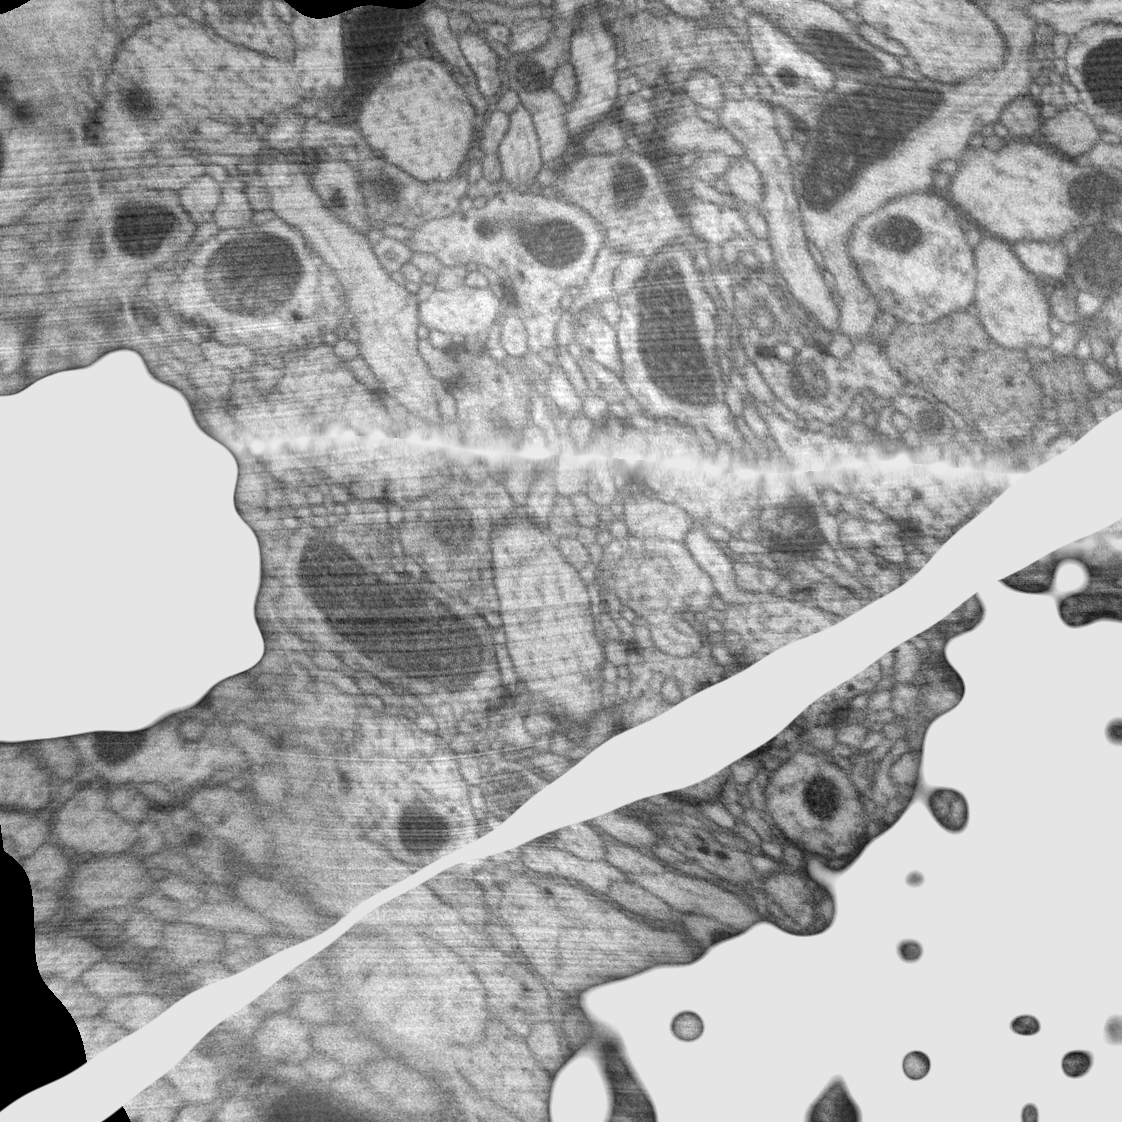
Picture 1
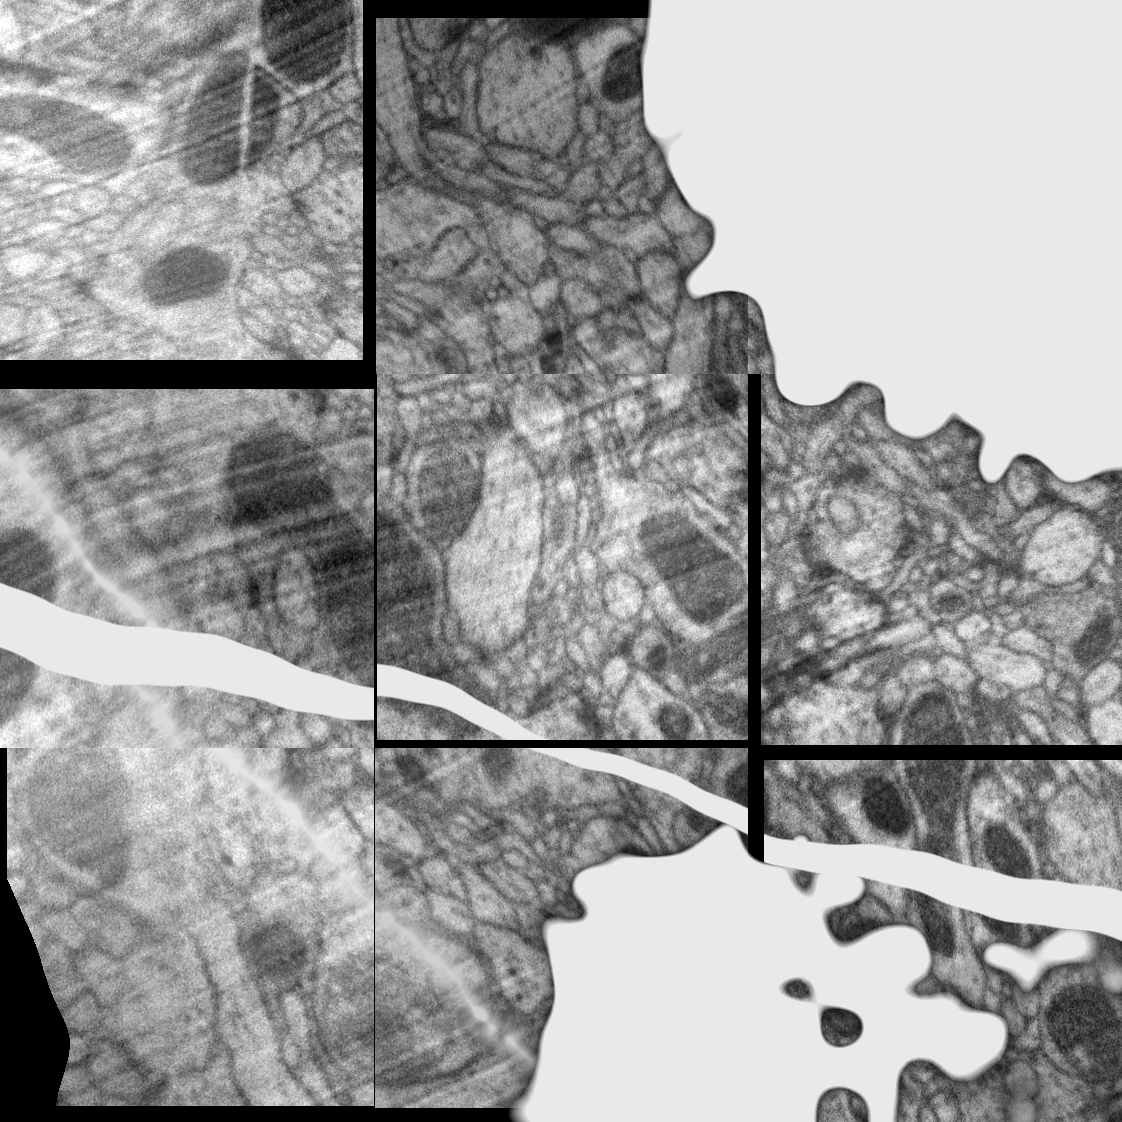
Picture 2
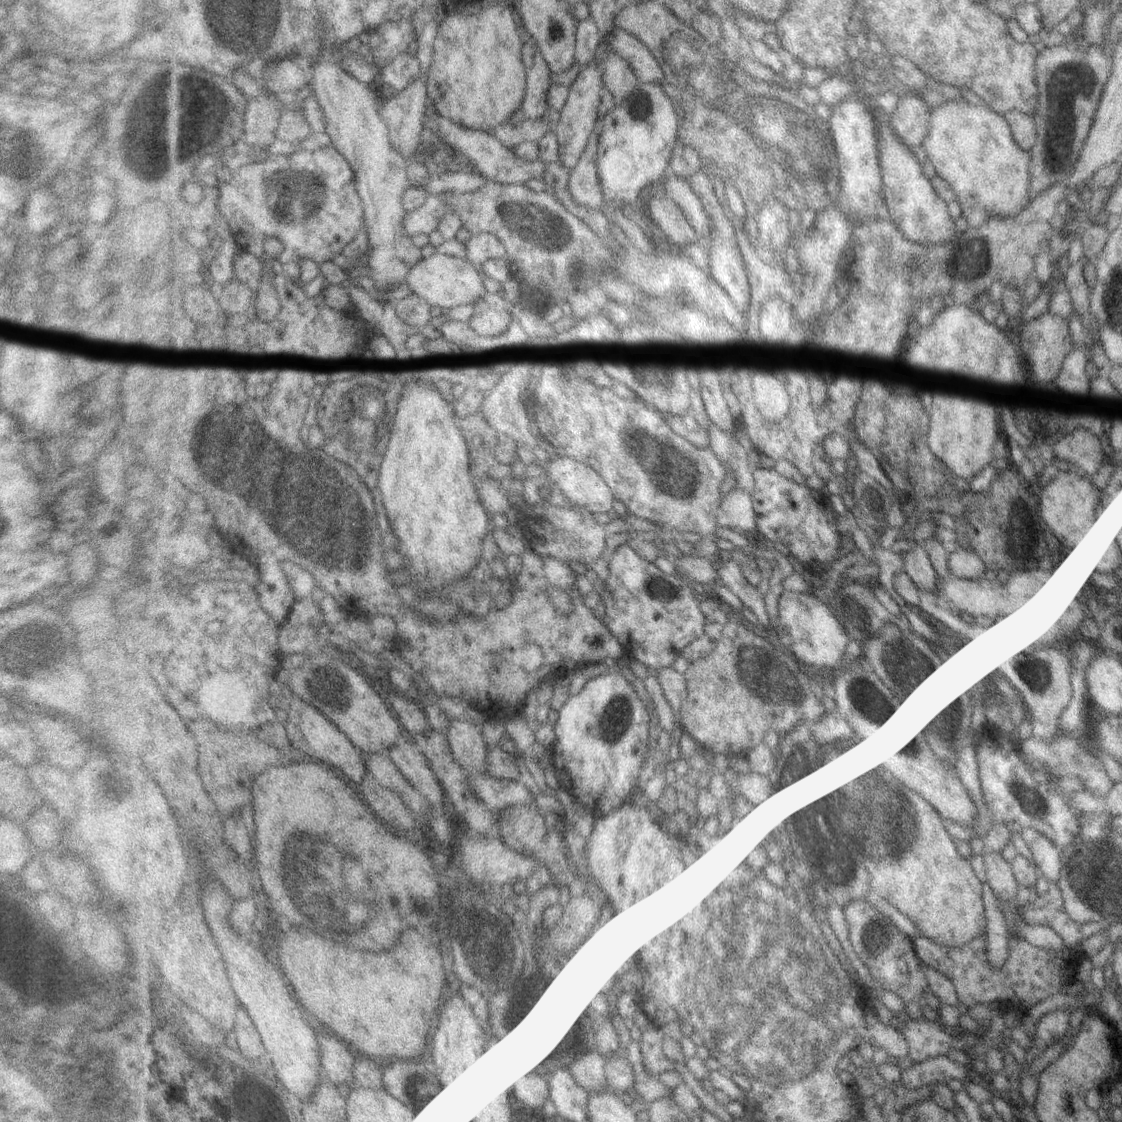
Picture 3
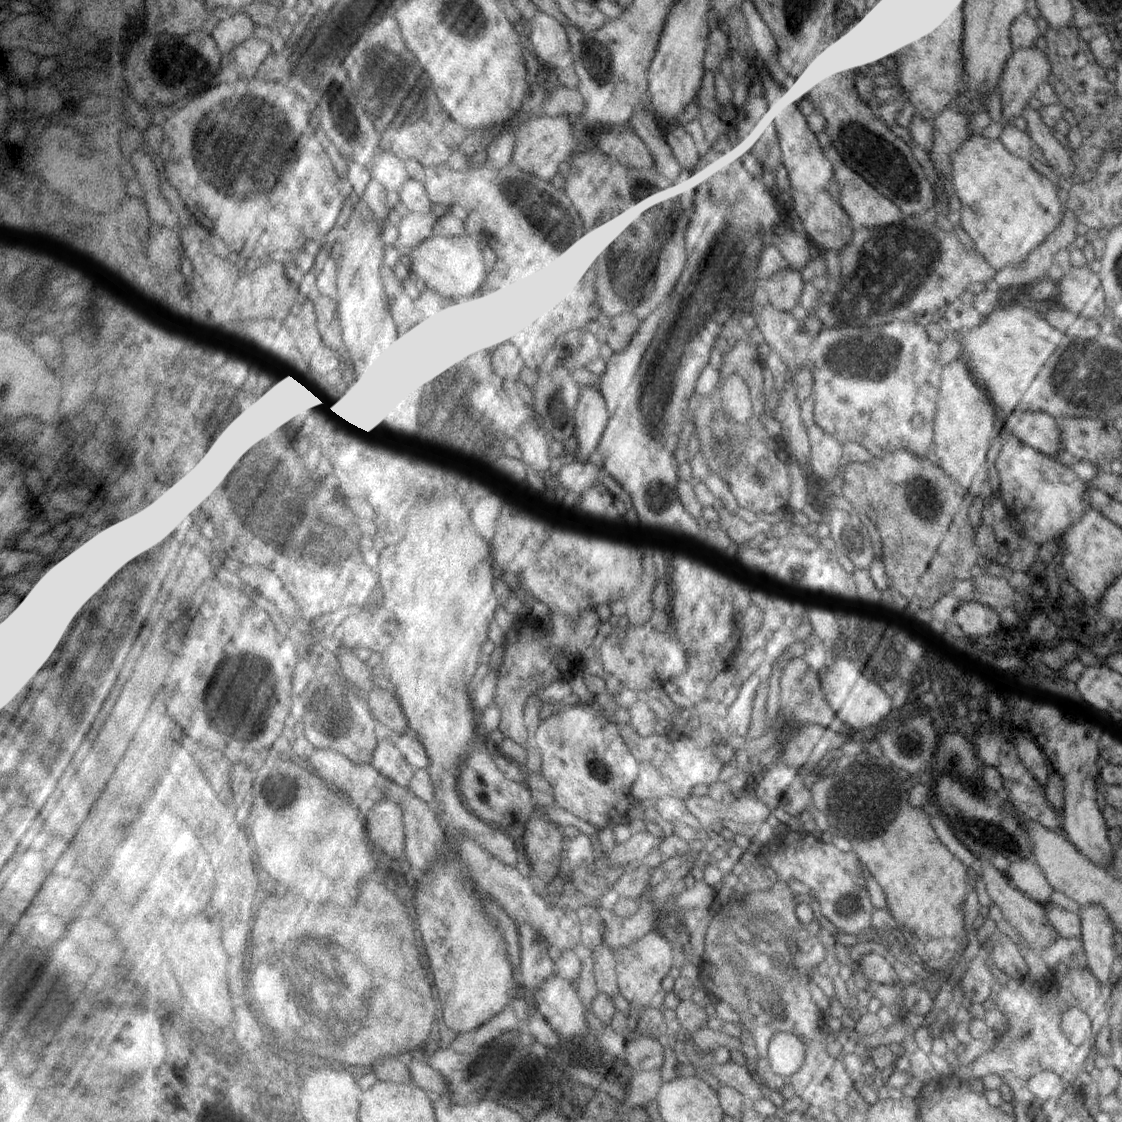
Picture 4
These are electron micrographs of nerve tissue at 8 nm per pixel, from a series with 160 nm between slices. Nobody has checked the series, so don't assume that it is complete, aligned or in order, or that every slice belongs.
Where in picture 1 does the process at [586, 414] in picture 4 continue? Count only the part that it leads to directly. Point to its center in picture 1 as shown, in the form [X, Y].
[596, 338]

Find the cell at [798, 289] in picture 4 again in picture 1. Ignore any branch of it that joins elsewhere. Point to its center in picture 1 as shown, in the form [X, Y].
[745, 182]

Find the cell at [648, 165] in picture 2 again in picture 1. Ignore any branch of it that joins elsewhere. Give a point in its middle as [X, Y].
[520, 151]

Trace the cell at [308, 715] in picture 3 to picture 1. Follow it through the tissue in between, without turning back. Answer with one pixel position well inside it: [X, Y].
[595, 875]

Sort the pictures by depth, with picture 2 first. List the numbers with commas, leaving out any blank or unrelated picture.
2, 3, 1, 4

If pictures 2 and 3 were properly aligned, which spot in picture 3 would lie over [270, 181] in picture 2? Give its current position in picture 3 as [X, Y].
[204, 186]

